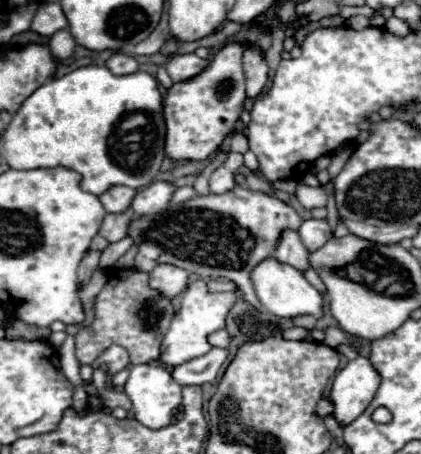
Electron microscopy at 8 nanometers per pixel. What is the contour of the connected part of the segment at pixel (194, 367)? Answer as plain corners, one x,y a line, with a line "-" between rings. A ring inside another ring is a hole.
212,348
208,354
188,360
172,370
172,376
178,384
188,386
188,384
206,384
206,382
216,382
216,374
224,360
228,358
226,348

